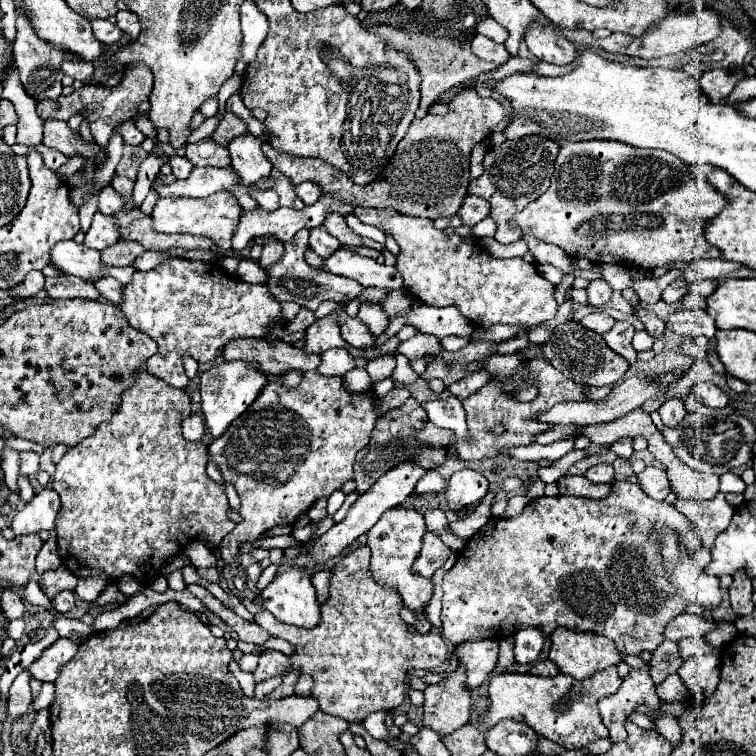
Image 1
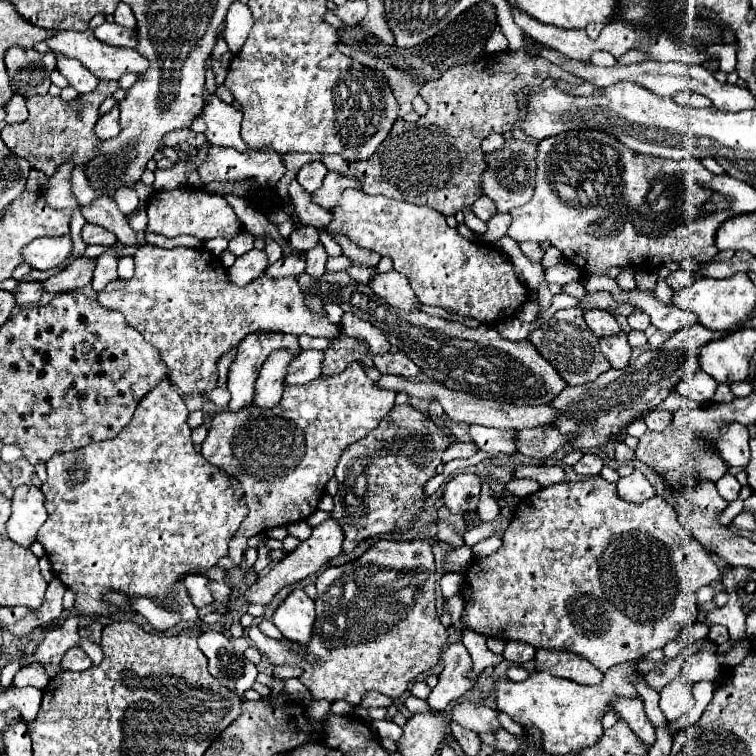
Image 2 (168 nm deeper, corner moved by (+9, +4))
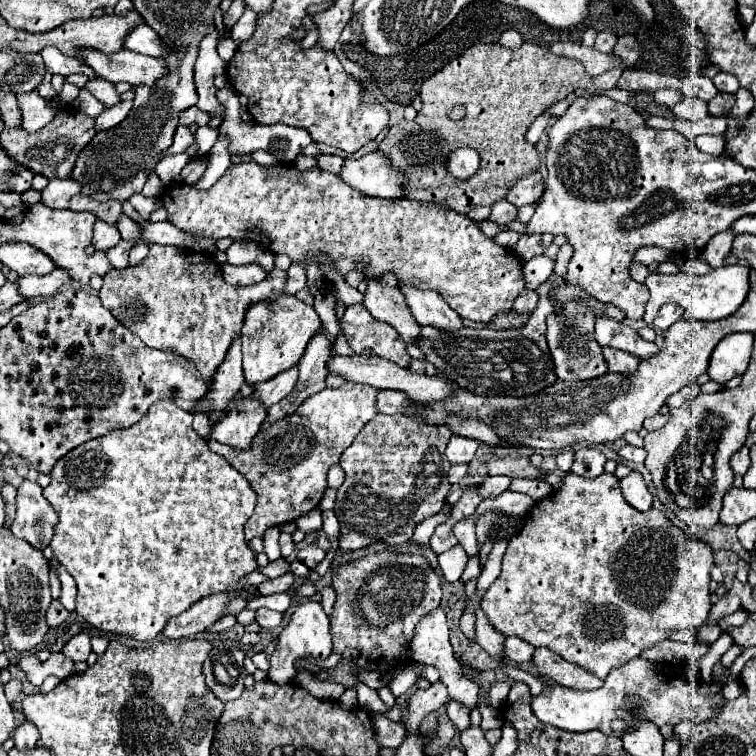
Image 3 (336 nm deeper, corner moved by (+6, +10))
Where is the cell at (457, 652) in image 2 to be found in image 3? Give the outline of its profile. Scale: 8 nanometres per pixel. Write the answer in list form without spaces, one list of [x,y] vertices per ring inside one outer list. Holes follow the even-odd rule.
[[[433,683],[427,691],[417,689],[415,693],[411,693],[411,697],[407,699],[407,711],[405,711],[403,721],[401,721],[405,725],[405,731],[417,733],[423,717],[437,711],[447,701],[449,701],[447,689],[441,683]]]

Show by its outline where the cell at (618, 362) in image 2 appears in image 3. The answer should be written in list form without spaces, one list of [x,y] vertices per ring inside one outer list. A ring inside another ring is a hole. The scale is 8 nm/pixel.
[[[611,347],[603,349],[603,359],[607,361],[611,373],[635,373],[639,365],[639,361],[631,353],[623,353]]]

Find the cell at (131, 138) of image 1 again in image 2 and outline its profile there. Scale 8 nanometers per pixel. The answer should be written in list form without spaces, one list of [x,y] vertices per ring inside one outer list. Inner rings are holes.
[[[114,107],[108,113],[104,113],[98,119],[96,127],[94,127],[94,133],[100,139],[114,139],[114,137],[120,135],[120,131],[122,131],[122,127],[120,127],[120,111],[118,111],[118,107]]]

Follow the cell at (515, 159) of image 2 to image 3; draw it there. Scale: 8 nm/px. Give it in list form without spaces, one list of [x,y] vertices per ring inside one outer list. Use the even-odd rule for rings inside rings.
[[[535,171],[535,173],[529,175],[527,179],[517,181],[517,183],[513,185],[513,189],[509,191],[507,199],[509,199],[511,203],[515,203],[517,207],[521,207],[521,205],[525,205],[525,203],[535,203],[535,201],[541,197],[543,191],[545,191],[543,177],[541,177],[539,171]]]

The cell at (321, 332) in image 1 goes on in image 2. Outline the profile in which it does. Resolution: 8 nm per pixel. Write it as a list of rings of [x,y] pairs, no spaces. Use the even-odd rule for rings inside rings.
[[[274,351],[270,359],[260,369],[260,377],[256,381],[256,397],[254,403],[258,407],[274,407],[278,405],[282,391],[284,391],[284,377],[286,377],[286,367],[296,359],[298,355],[290,355],[290,351]]]

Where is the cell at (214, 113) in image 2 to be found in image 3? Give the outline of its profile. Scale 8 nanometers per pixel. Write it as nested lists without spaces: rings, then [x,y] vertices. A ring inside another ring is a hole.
[[[213,29],[213,33],[205,35],[201,39],[199,45],[199,55],[195,61],[195,87],[197,87],[197,95],[199,95],[199,103],[197,107],[205,113],[217,113],[223,115],[223,107],[219,105],[217,97],[215,97],[215,85],[213,79],[217,75],[223,75],[227,69],[227,63],[217,55],[217,43],[221,39],[229,37],[229,29]]]

